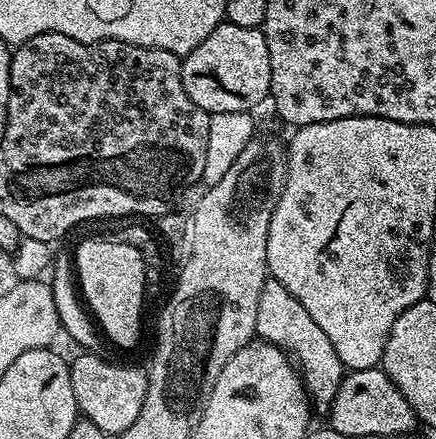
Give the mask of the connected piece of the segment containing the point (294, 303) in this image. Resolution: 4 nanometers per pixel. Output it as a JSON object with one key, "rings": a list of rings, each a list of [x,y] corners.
{"rings":[[[269,278],[262,286],[262,294],[258,294],[256,336],[288,353],[304,381],[304,390],[311,403],[317,409],[327,409],[334,394],[338,394],[338,386],[346,375],[344,363],[338,358],[334,346],[330,346],[330,338],[322,334],[318,322],[314,322],[314,318],[306,314],[306,306],[302,306],[302,302],[298,302],[298,298],[294,298],[294,294],[290,294],[290,290],[282,286],[282,282]]]}

